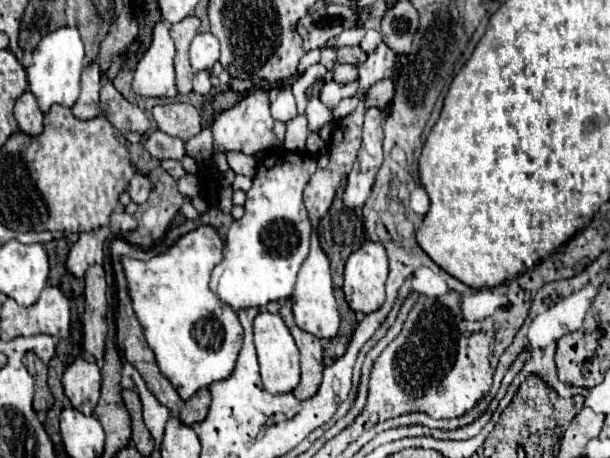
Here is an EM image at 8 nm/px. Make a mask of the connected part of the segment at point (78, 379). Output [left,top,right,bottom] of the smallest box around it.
[63,355,101,415]

